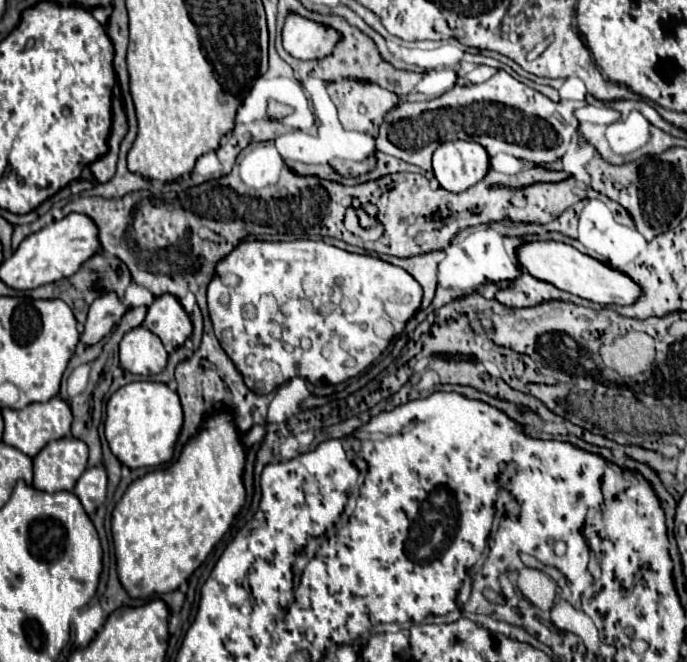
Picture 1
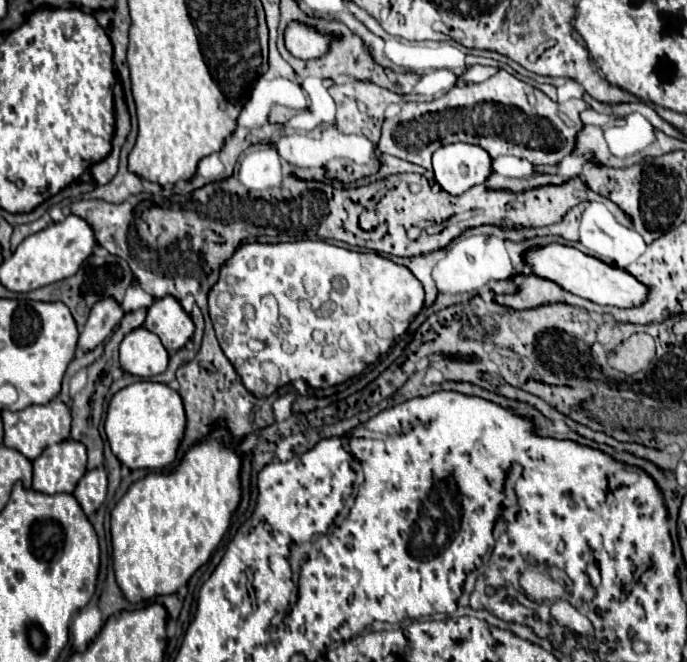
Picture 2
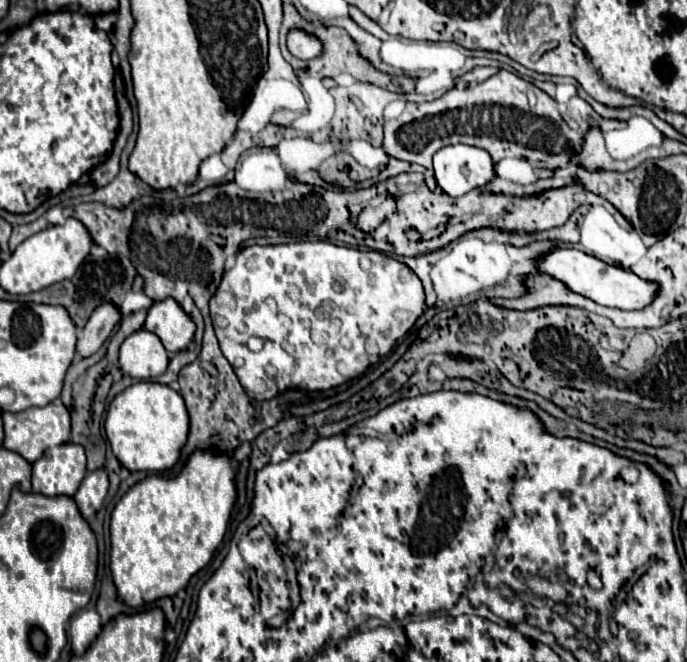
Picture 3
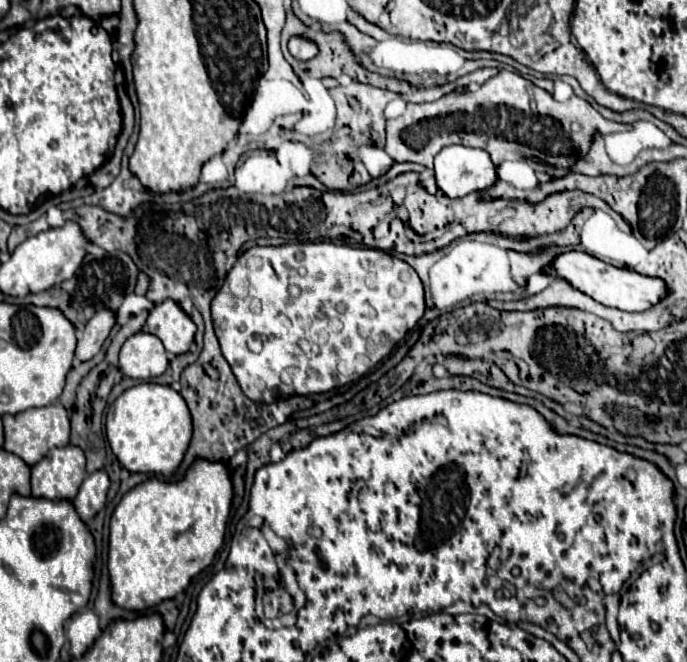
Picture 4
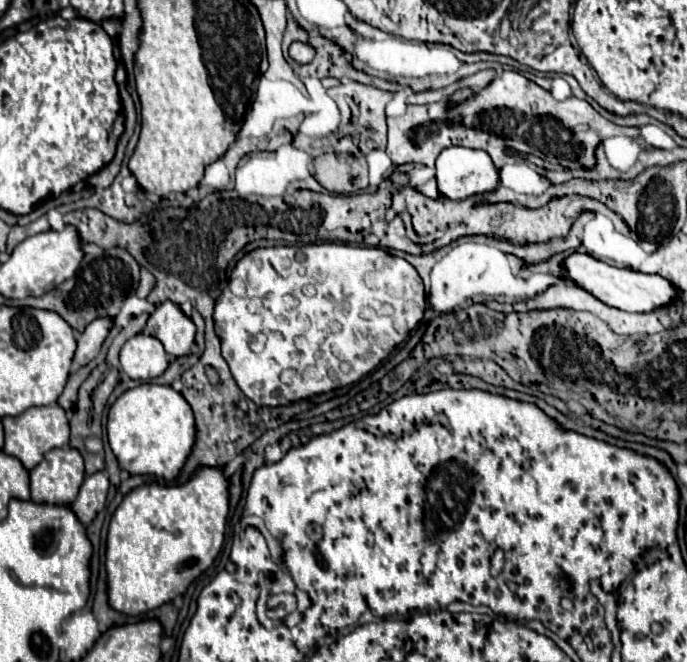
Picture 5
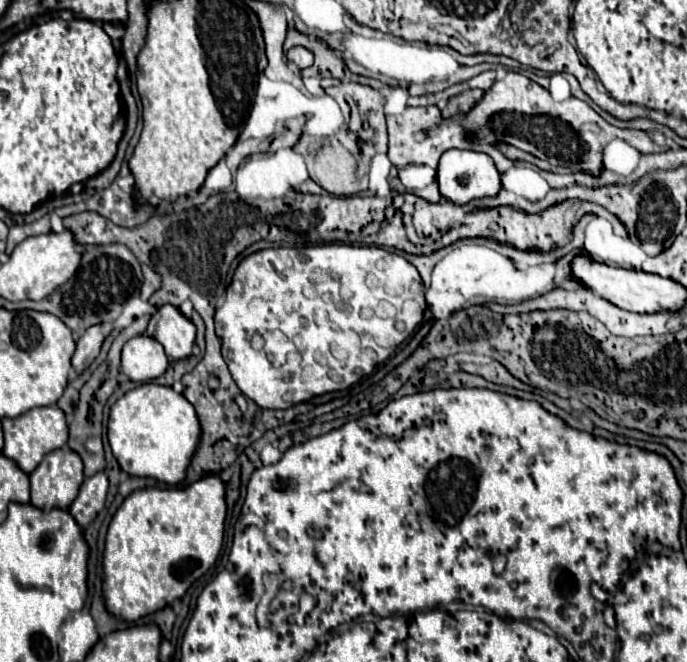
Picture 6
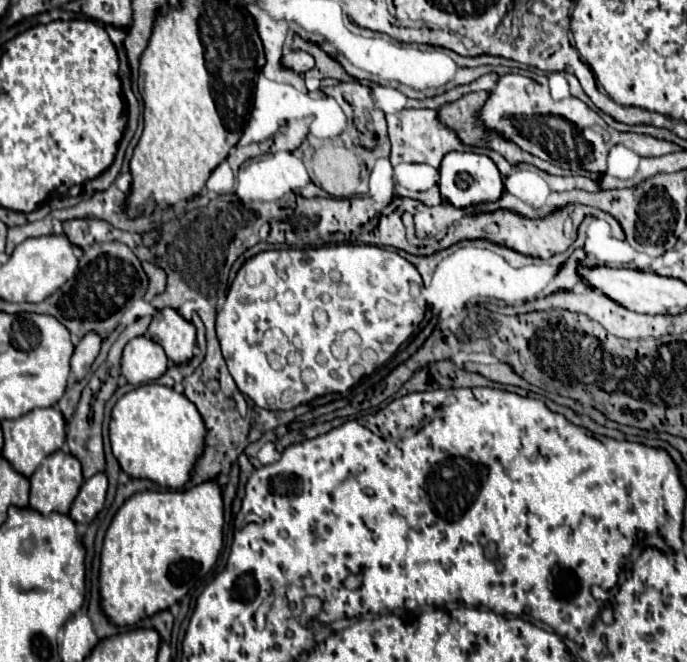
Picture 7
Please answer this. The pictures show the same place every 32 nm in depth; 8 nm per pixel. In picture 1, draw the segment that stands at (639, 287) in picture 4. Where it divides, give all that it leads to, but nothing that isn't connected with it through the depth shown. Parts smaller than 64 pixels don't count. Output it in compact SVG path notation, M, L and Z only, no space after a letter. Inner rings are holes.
M534 240L534 242L524 242L516 248L516 258L524 270L528 270L530 276L536 280L548 282L564 292L576 294L580 298L592 300L596 304L632 304L640 296L640 288L622 272L612 270L610 266L578 252L574 246L564 244L564 242L554 242L554 240Z

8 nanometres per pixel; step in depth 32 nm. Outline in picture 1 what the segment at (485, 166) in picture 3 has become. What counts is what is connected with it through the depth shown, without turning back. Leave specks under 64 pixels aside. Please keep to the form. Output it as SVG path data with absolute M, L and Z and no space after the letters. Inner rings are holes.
M450 140L436 148L432 168L442 188L462 192L486 176L488 152L470 140Z

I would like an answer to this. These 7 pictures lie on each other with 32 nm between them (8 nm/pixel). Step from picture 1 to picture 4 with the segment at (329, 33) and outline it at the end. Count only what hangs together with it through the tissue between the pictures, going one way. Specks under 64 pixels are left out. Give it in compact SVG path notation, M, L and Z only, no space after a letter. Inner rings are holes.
M292 36L288 42L288 50L298 60L310 60L318 54L318 44L314 44L314 40L306 40L302 36Z

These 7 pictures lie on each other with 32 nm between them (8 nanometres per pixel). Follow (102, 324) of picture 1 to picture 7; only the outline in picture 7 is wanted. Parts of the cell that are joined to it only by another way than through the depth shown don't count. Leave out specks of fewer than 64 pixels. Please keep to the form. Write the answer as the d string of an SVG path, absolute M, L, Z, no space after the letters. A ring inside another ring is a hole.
M88 332L76 344L76 350L72 354L72 372L74 372L76 380L80 380L80 378L86 376L86 372L90 370L94 358L100 352L100 344L102 344L102 336L98 332Z

